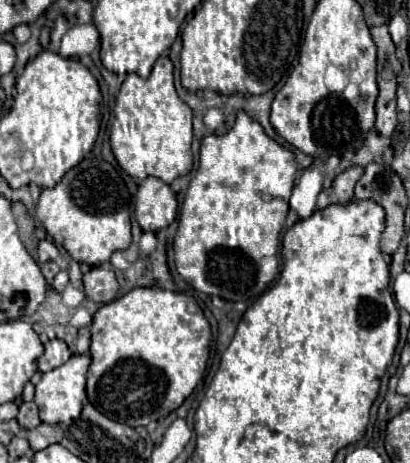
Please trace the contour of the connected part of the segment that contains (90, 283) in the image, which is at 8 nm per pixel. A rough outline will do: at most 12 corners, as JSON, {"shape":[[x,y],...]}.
{"shape":[[96,265],[84,275],[90,301],[108,303],[118,293],[112,269]]}

